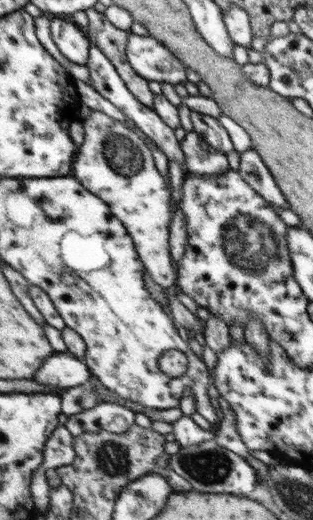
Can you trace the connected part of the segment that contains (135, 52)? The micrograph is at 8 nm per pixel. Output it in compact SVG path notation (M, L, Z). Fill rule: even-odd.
M128 34L127 60L139 76L172 85L187 82L187 67L156 38Z

